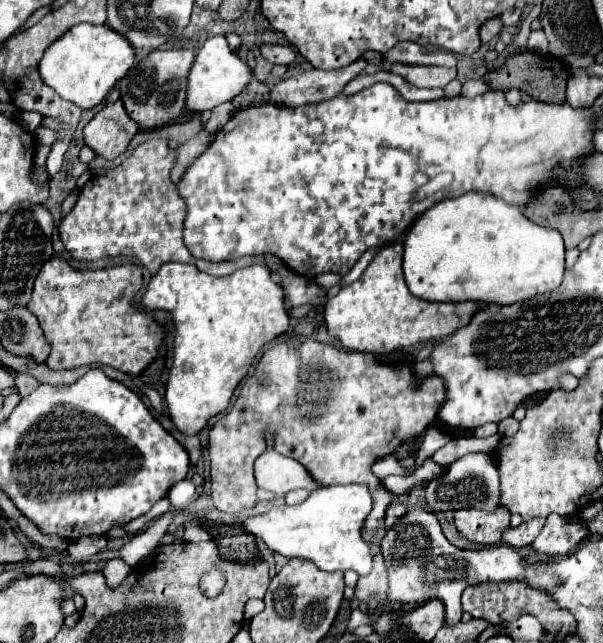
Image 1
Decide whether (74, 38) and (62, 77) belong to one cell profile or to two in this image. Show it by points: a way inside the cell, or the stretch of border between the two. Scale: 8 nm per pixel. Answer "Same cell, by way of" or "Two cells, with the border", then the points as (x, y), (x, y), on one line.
Same cell, by way of (71, 58)

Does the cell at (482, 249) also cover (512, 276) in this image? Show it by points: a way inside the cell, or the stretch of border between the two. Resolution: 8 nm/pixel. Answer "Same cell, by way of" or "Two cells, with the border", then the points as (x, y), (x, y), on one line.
Same cell, by way of (496, 265)

